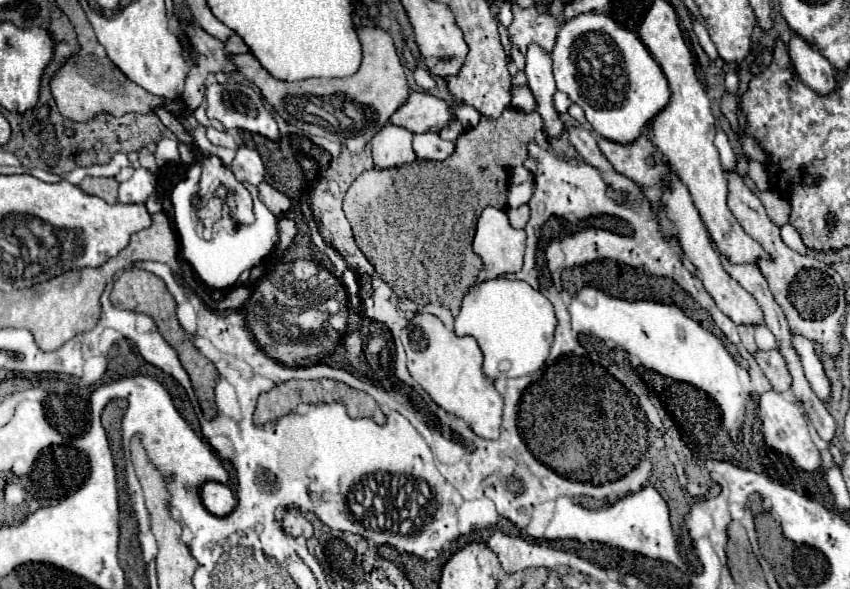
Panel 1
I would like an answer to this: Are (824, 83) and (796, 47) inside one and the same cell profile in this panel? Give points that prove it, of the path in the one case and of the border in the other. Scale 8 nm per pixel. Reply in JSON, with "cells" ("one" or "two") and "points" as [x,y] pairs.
{"cells":"one","points":[[813,81]]}

